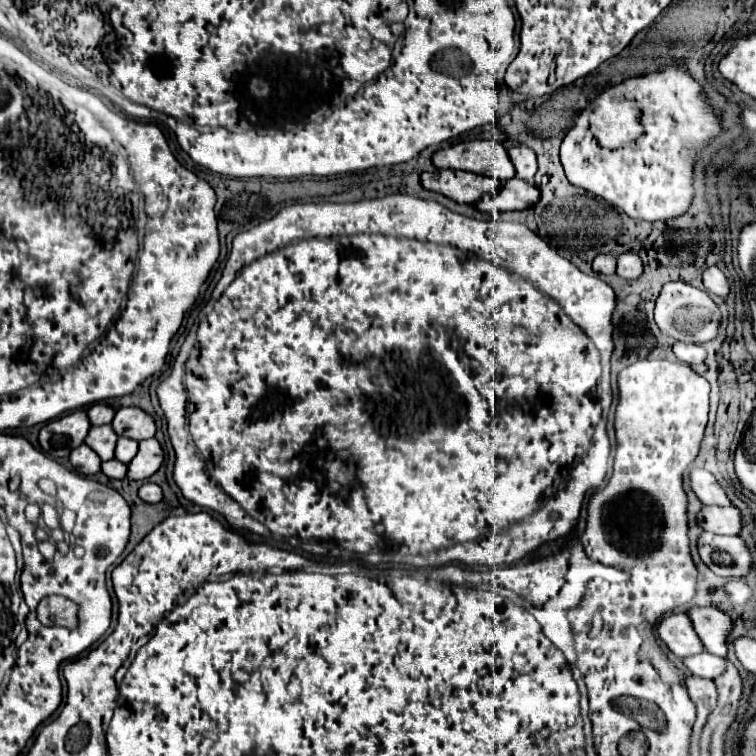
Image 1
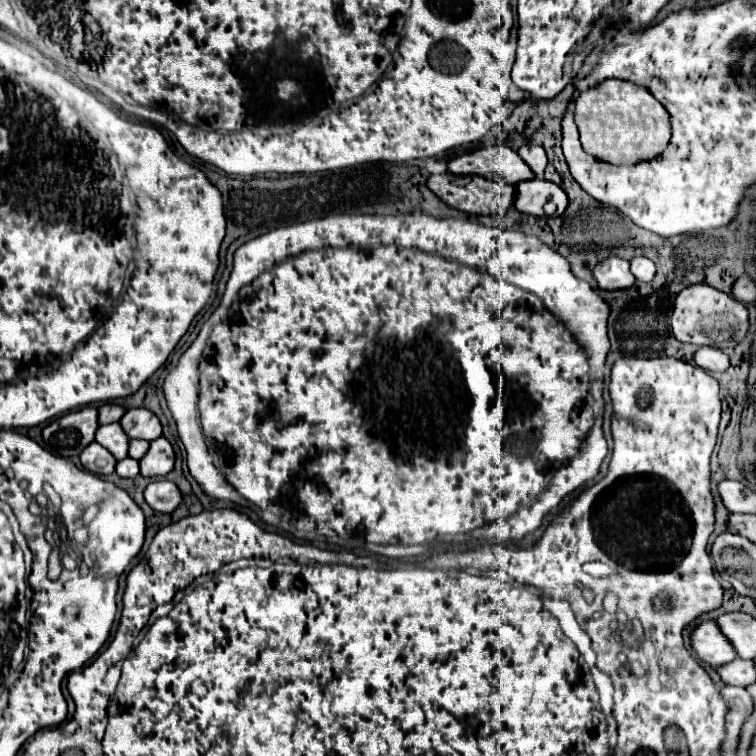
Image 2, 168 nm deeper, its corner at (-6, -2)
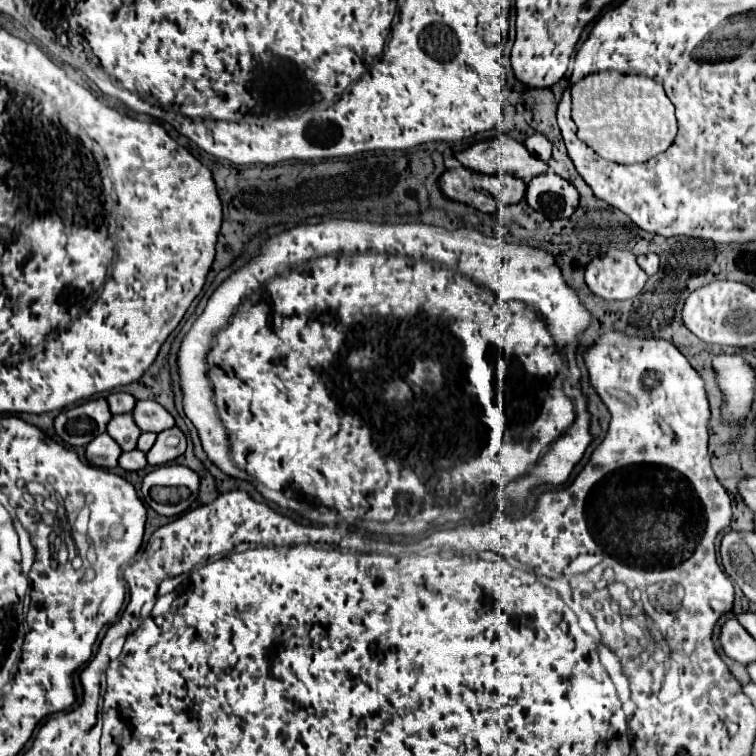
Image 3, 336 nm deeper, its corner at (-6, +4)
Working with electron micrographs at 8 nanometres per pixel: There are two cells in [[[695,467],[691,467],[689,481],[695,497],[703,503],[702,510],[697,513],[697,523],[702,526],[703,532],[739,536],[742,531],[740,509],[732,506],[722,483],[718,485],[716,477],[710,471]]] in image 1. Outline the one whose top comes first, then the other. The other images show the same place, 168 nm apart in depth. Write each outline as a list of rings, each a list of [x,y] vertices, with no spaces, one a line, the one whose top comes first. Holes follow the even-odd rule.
[[[696,466],[691,467],[689,473],[689,481],[691,482],[691,489],[696,495],[697,499],[703,503],[703,506],[732,506],[728,495],[724,492],[725,488],[722,483],[718,485],[716,477],[710,471],[704,469],[695,469]]]
[[[702,506],[702,510],[697,513],[697,523],[702,526],[703,532],[712,532],[718,535],[739,536],[742,531],[742,513],[734,506]]]

